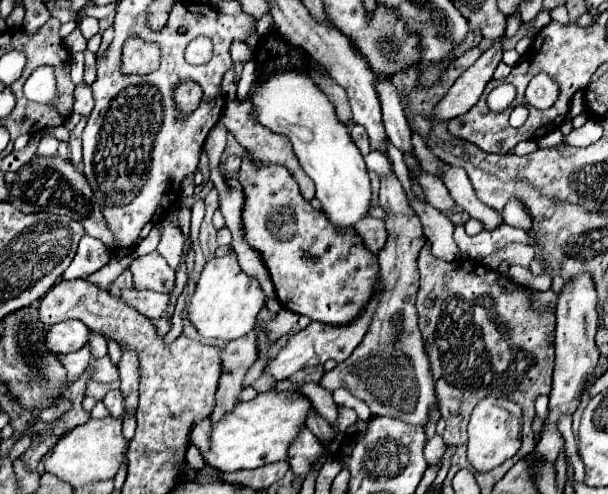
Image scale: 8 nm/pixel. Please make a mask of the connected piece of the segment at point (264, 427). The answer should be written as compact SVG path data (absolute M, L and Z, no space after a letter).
M300 391L258 393L252 401L240 403L230 415L224 415L218 423L214 423L210 451L204 455L204 461L226 473L284 461L288 459L288 445L292 445L304 429L310 411L314 411L314 407Z

